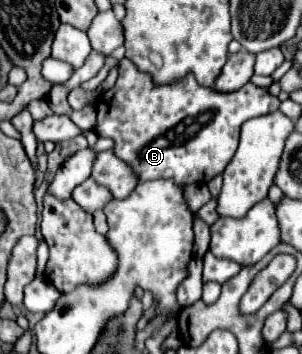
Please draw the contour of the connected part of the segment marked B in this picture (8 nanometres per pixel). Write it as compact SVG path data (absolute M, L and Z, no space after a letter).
M126 58L120 62L118 72L120 74L114 88L102 92L96 98L98 122L94 126L94 132L98 136L108 136L114 140L114 154L138 174L138 182L170 178L176 184L182 184L200 182L200 176L216 176L216 172L220 174L238 148L240 126L246 120L274 112L280 106L280 100L276 96L270 96L266 88L258 88L252 82L244 84L236 92L218 92L214 88L204 88L194 80L192 74L186 74L174 84L154 84L150 74L140 72Z

